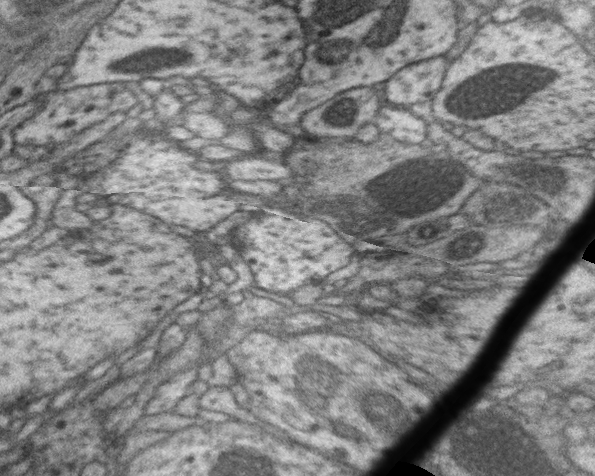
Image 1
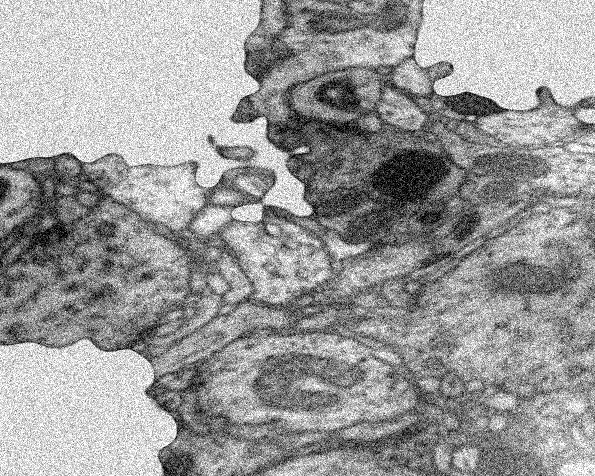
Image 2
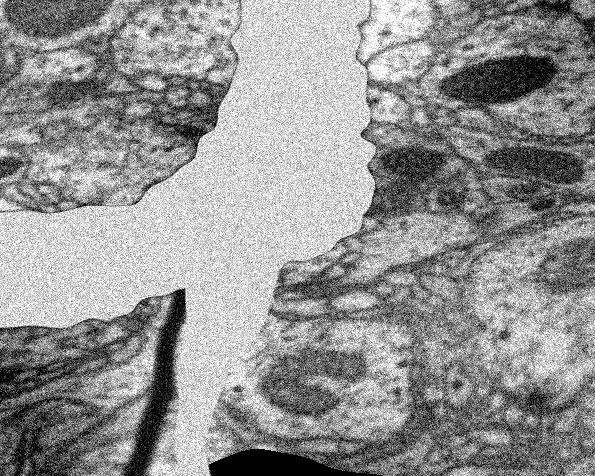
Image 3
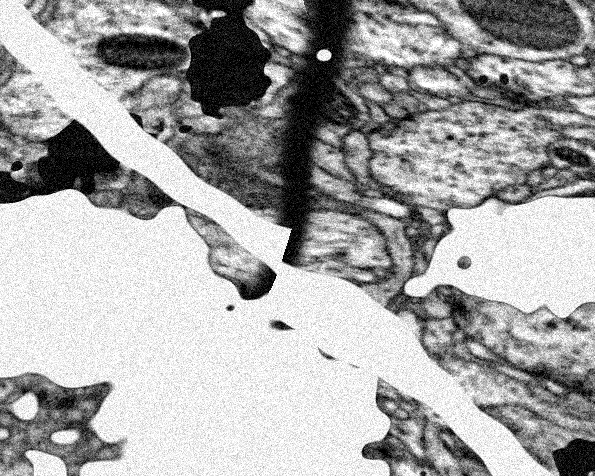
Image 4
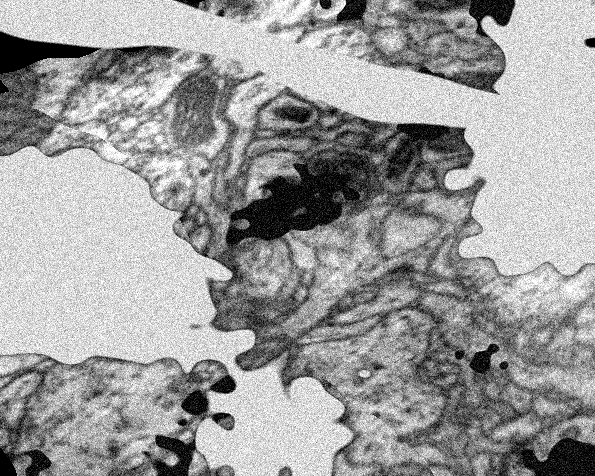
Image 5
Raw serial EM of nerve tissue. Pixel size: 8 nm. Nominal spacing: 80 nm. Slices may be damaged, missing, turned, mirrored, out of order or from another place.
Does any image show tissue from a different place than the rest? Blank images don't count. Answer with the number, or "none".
none

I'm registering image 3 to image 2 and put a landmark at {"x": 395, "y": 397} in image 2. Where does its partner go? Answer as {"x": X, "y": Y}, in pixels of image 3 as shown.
{"x": 385, "y": 406}

